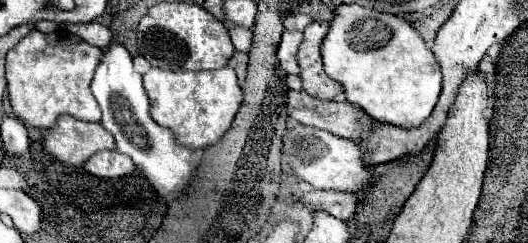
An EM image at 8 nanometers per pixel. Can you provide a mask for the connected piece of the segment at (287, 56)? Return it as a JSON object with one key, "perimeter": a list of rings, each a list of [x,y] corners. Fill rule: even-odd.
{"perimeter":[[[285,31],[277,49],[277,59],[281,63],[281,67],[287,73],[299,75],[299,63],[297,63],[297,49],[303,43],[303,33],[299,31]]]}

